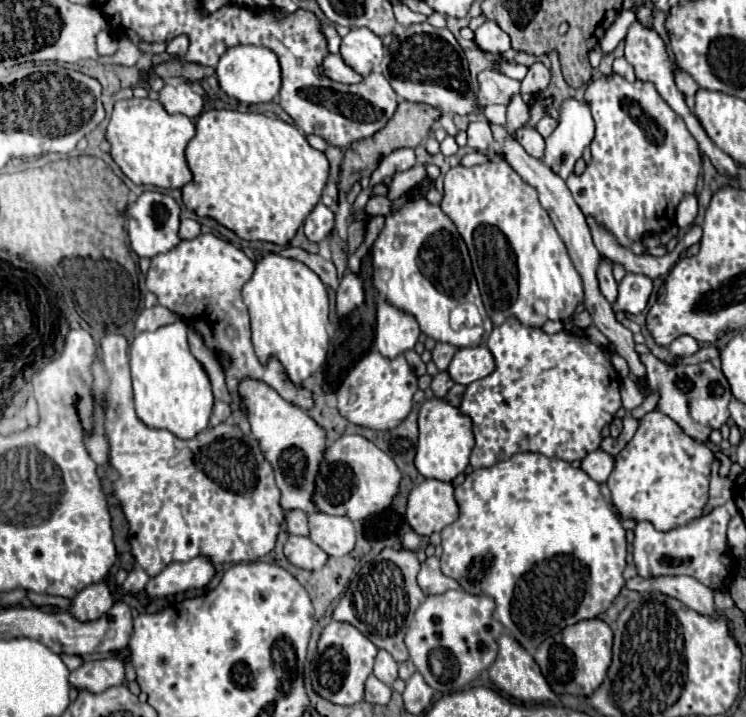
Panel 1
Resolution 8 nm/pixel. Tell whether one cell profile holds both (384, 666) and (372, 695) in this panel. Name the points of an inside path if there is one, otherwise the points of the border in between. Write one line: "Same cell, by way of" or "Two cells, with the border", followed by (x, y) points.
Two cells, with the border (373, 673), (379, 680), (381, 680), (381, 682), (384, 682), (385, 684), (387, 684), (387, 686), (392, 687)

